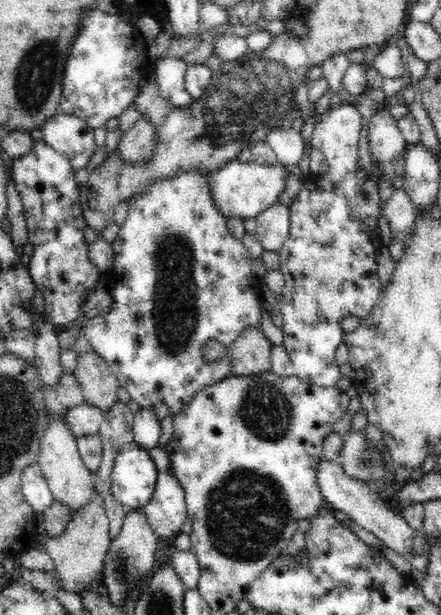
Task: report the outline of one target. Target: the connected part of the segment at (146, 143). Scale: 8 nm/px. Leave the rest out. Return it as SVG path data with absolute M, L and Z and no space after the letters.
M145 118L137 120L131 128L121 134L116 148L124 162L137 164L150 162L155 145L154 125Z

